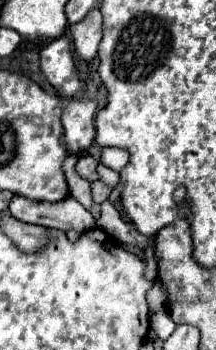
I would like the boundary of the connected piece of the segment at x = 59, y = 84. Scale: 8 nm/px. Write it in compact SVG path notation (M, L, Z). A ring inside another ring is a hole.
M66 35L44 45L39 52L39 62L43 76L49 84L65 98L73 98L85 82L77 72L77 64L71 51L71 41Z

